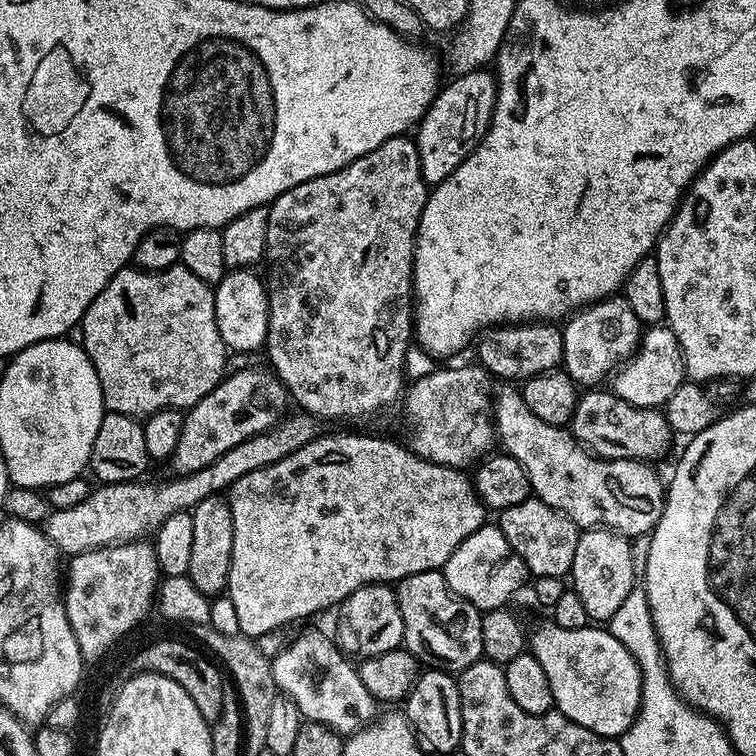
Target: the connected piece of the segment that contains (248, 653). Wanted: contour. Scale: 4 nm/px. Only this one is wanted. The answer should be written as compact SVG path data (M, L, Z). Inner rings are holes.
M207 624L195 625L194 632L196 632L197 638L201 640L201 642L199 641L201 645L212 644L213 653L211 652L211 655L223 665L226 672L226 667L228 667L229 673L227 672L227 675L230 677L230 680L230 675L232 675L233 681L231 680L231 683L236 689L240 707L244 713L244 726L247 735L250 737L251 747L252 744L254 746L253 749L256 750L265 747L264 739L266 738L267 723L270 719L270 708L278 695L274 674L272 673L271 659L262 654L255 639L243 634L236 636L222 634Z

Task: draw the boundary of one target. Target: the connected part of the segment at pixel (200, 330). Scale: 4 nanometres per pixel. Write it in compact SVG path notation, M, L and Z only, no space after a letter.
M178 263L161 272L146 272L143 268L123 268L90 302L78 332L84 335L82 347L102 386L102 398L107 411L147 418L164 409L187 410L210 390L219 386L226 375L224 363L229 353L218 334L218 322L214 314L216 294L213 285L202 282L190 274L184 264Z

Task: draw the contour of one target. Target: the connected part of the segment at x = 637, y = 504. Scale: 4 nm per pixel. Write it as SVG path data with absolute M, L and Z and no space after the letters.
M504 382L495 389L491 419L499 447L526 470L535 499L564 512L581 529L603 526L621 536L646 536L664 509L666 484L651 463L642 460L603 460L577 442L567 427L542 422L530 414L521 389Z

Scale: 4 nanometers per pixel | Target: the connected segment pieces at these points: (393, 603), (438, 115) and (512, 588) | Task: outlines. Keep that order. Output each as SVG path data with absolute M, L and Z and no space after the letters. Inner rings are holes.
M367 584L338 605L340 617L336 620L336 632L334 639L340 645L341 652L352 658L367 658L369 656L381 656L390 650L401 647L405 643L404 623L402 622L402 610L398 608L398 598L395 587L386 584Z
M491 71L467 72L449 81L437 92L414 132L422 178L429 186L442 183L476 149L490 126L496 105L496 78Z
M486 522L474 534L470 534L450 554L450 558L443 566L443 574L450 590L455 596L460 596L466 602L480 609L481 613L489 612L495 608L503 608L508 599L519 590L529 579L528 568L514 554L514 546L506 542L506 534L495 523Z

